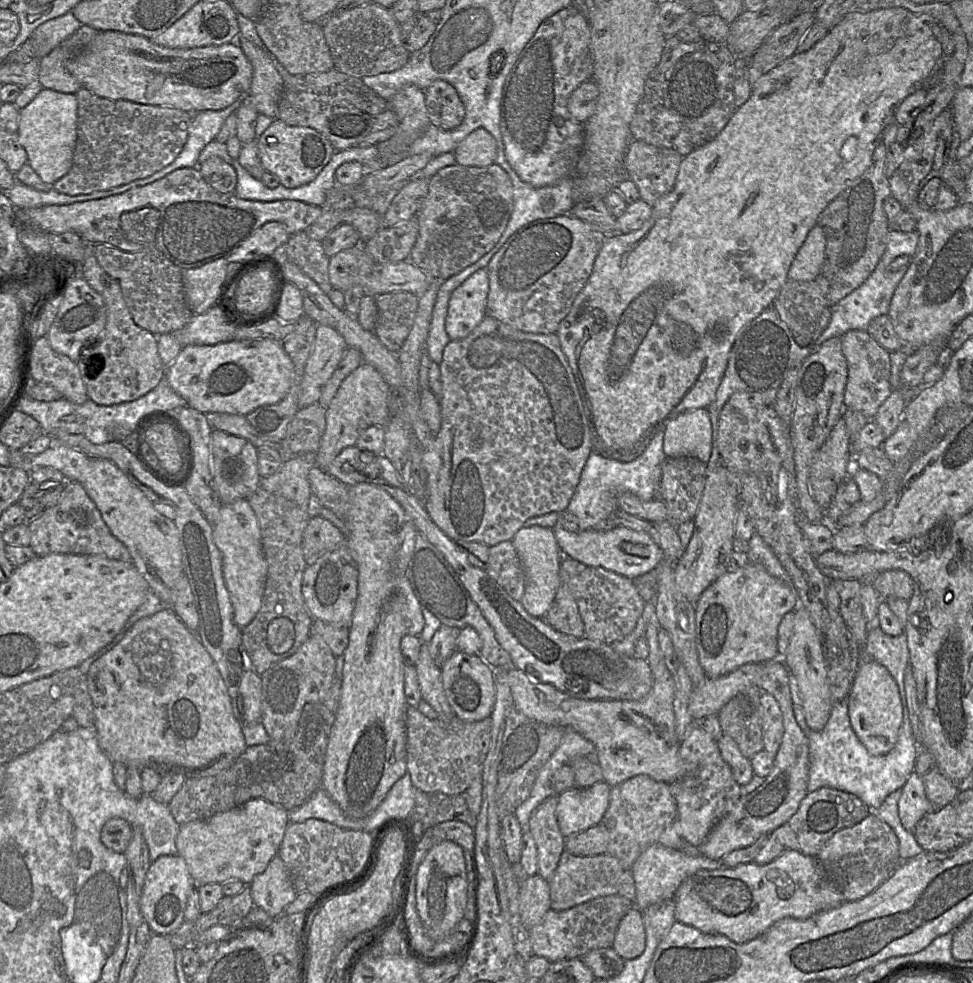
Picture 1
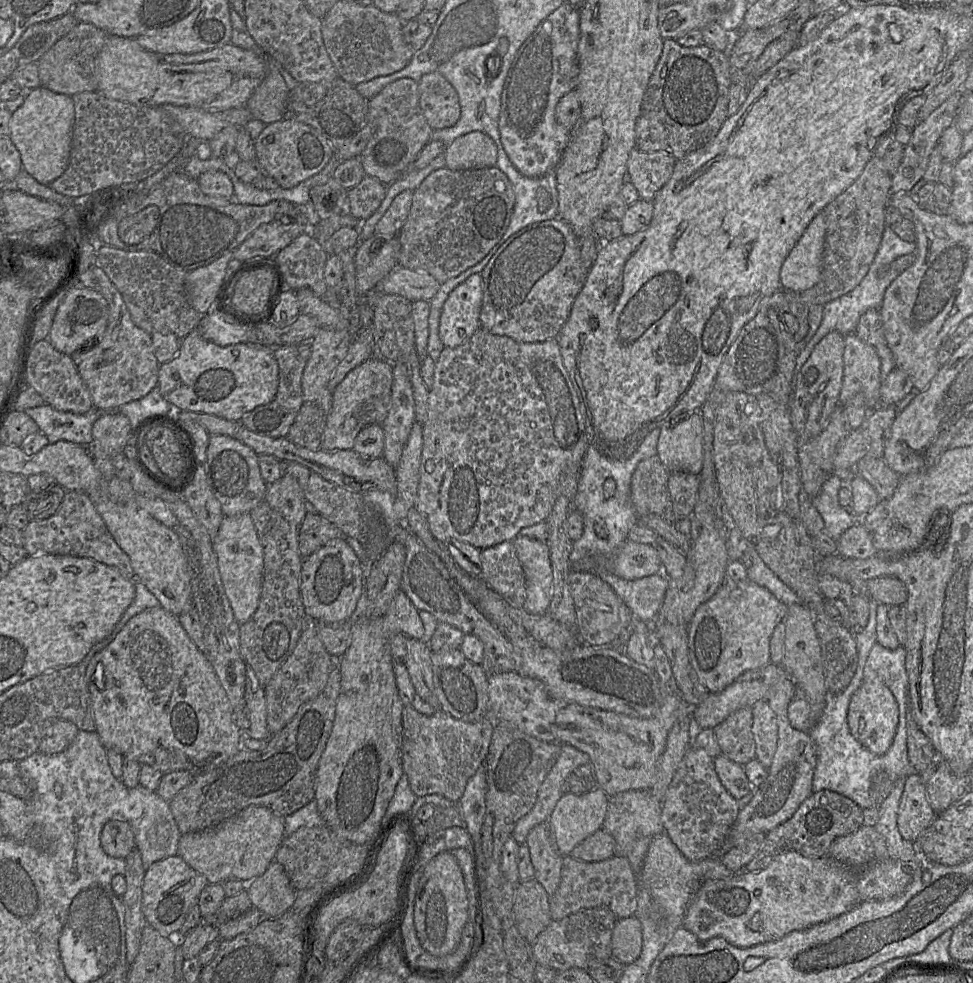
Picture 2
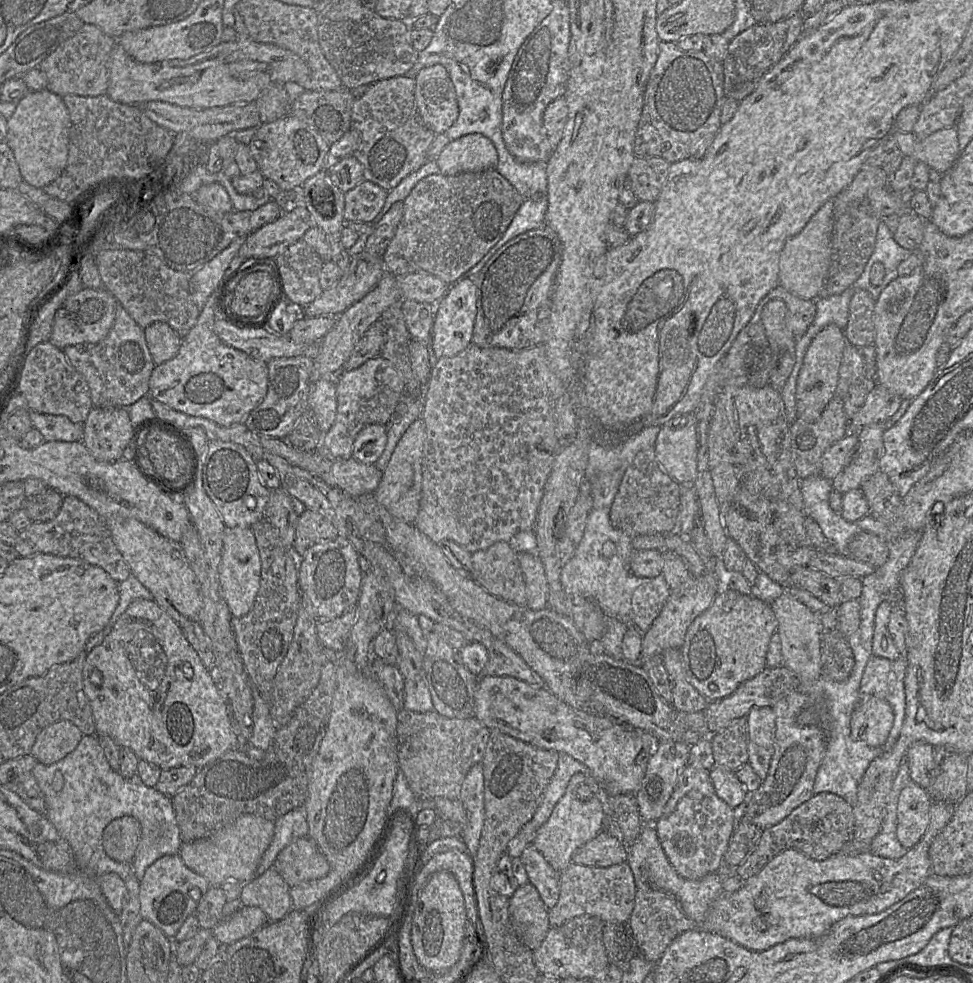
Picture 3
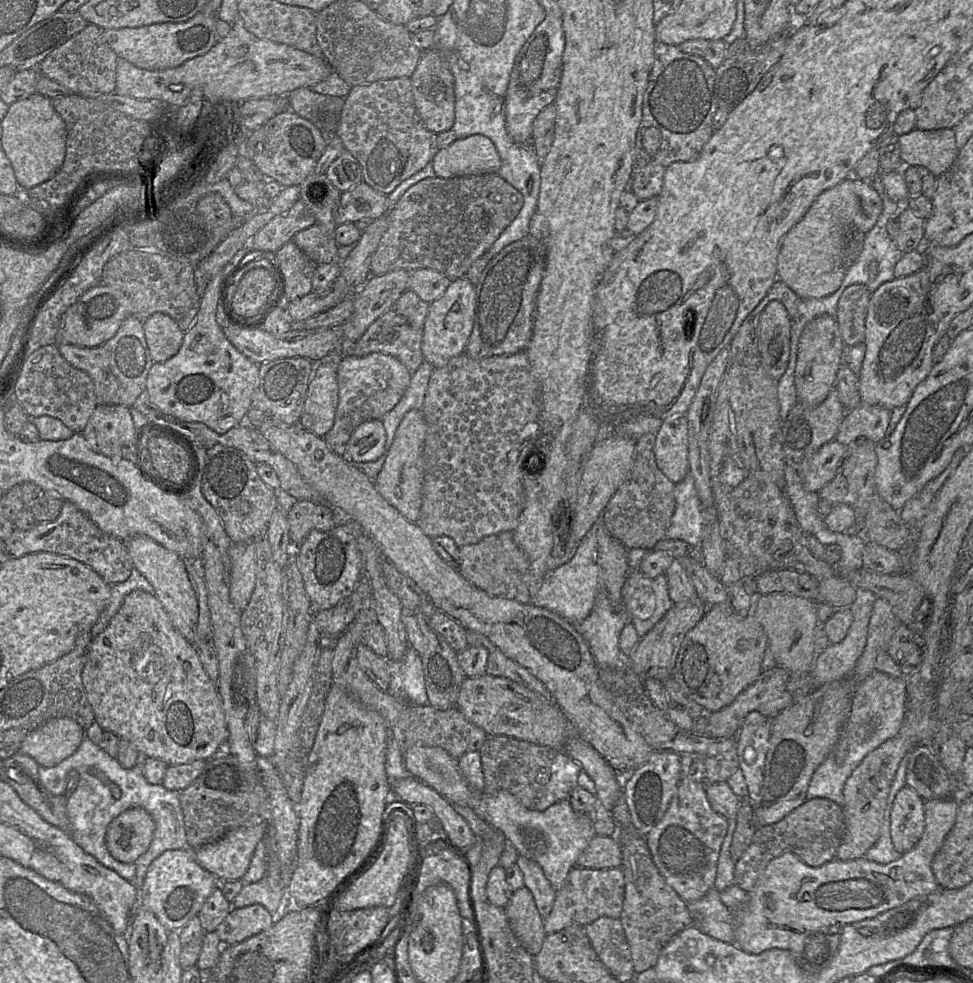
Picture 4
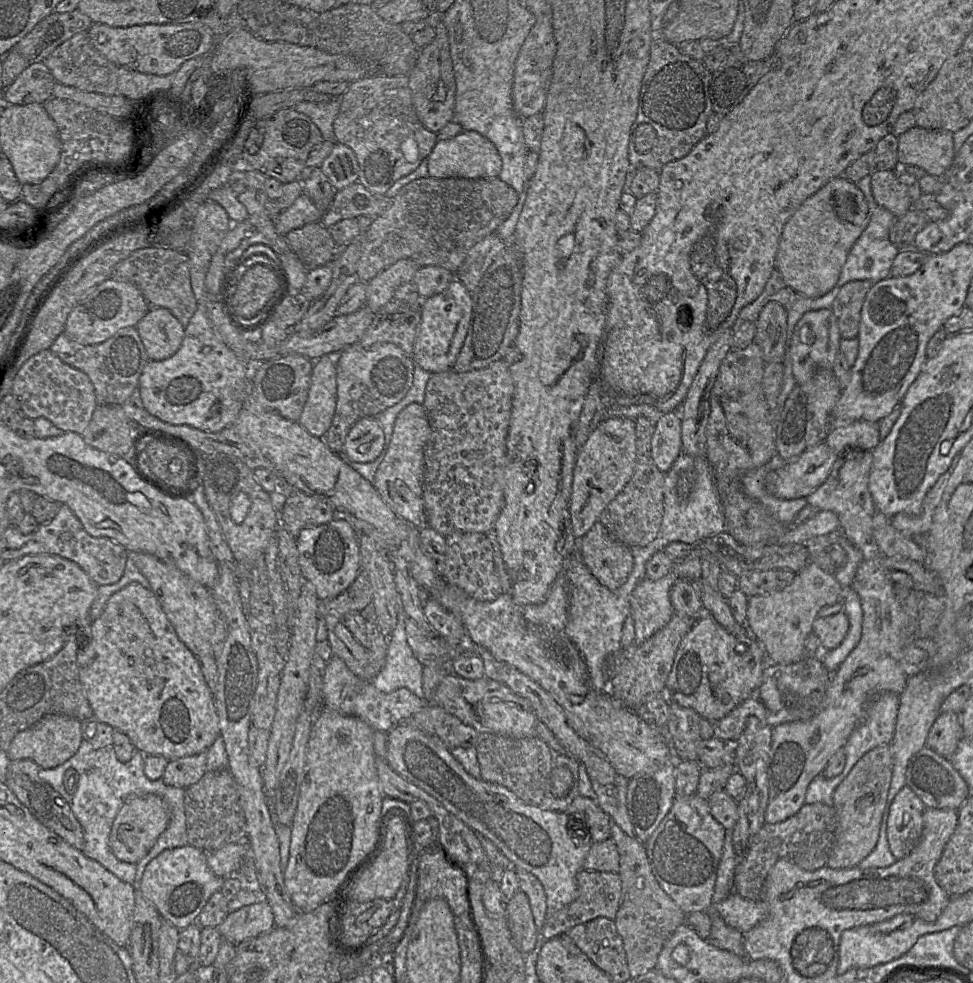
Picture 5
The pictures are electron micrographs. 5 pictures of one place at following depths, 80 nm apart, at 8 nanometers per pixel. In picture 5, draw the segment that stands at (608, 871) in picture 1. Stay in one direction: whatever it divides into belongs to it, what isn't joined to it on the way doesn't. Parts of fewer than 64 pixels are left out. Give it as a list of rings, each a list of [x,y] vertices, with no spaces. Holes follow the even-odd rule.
[[[580,870],[576,875],[578,885],[578,897],[568,906],[547,917],[540,936],[549,940],[562,934],[566,934],[573,927],[590,922],[599,917],[614,920],[620,906],[622,881],[619,873],[600,872],[594,870]]]

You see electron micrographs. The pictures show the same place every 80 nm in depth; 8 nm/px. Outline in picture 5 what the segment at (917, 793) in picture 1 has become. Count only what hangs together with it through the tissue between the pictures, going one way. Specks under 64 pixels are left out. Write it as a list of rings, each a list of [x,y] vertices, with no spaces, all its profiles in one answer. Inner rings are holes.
[[[907,785],[893,799],[887,820],[887,839],[890,851],[897,860],[909,855],[918,844],[925,808]]]

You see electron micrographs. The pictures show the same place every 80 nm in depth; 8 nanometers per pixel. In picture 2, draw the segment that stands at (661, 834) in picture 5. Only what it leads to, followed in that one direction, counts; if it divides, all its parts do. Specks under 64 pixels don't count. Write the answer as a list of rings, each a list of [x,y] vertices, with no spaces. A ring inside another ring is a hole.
[[[694,745],[688,749],[662,801],[661,821],[673,844],[689,861],[719,857],[739,813],[736,800],[721,783],[714,758]]]

